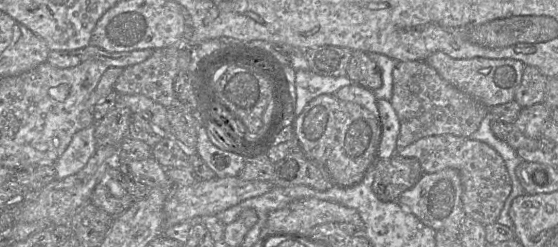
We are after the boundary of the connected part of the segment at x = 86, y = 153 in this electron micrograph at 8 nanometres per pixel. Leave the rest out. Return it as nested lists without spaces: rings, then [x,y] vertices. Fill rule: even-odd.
[[[91,124],[73,135],[66,150],[54,163],[56,179],[73,175],[86,165],[98,148],[94,131],[95,125]]]

